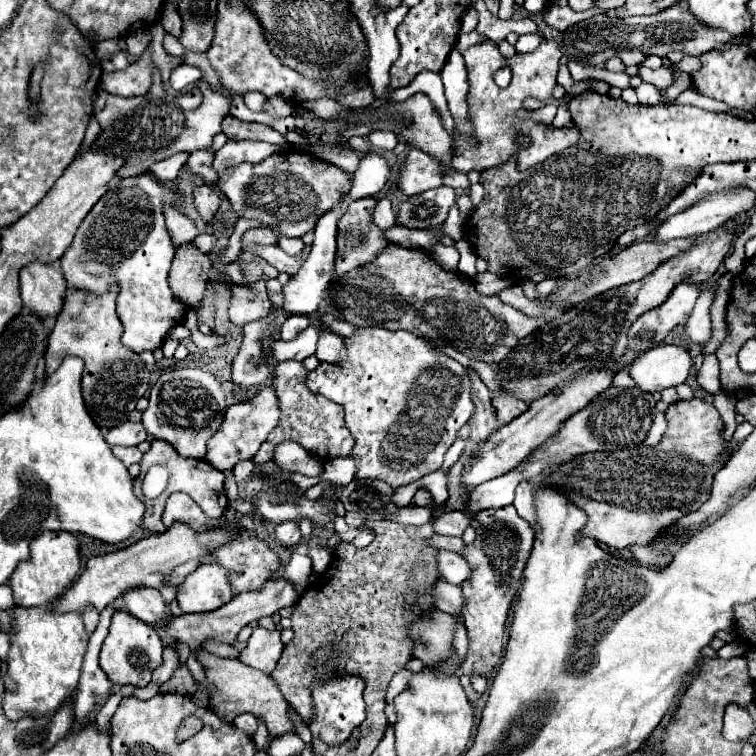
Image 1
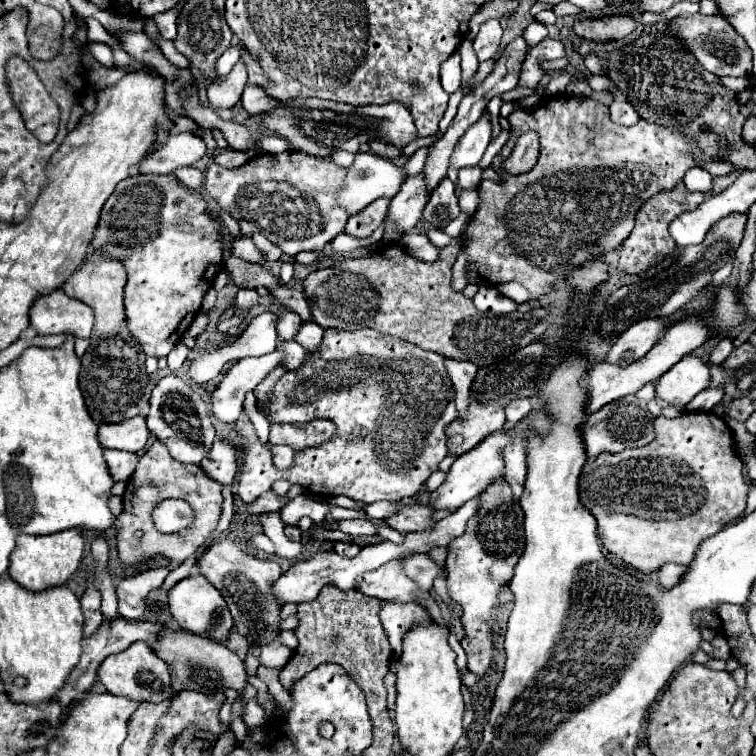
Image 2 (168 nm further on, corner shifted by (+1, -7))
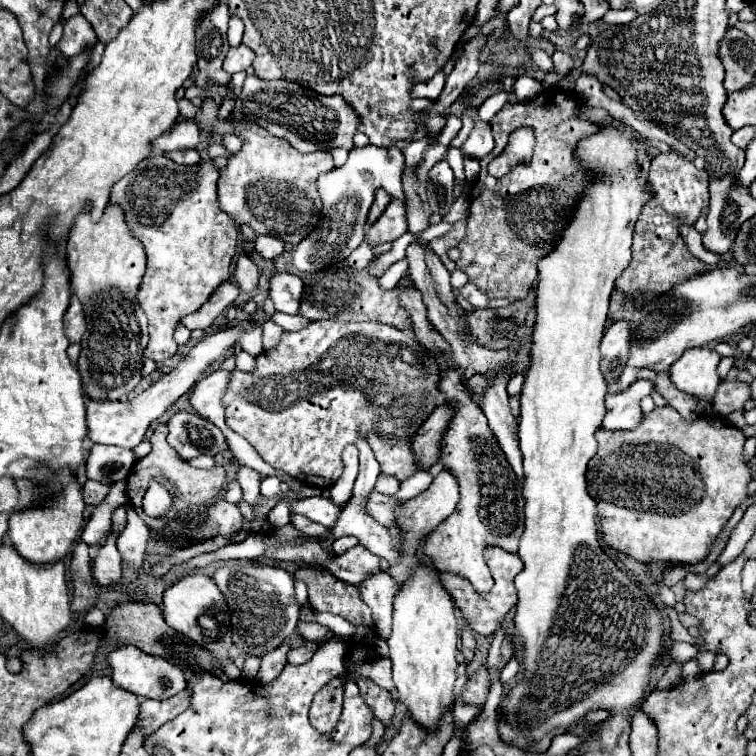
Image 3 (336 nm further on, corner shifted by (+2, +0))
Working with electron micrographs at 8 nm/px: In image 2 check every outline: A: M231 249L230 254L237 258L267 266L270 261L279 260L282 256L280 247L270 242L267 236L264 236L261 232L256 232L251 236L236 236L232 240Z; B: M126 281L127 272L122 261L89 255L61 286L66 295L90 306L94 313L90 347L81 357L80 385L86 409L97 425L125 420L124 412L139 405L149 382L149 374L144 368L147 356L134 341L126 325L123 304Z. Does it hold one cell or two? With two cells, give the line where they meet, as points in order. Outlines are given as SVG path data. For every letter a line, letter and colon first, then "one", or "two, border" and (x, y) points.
A: two, border (251, 236), (253, 243), (269, 261)
B: one

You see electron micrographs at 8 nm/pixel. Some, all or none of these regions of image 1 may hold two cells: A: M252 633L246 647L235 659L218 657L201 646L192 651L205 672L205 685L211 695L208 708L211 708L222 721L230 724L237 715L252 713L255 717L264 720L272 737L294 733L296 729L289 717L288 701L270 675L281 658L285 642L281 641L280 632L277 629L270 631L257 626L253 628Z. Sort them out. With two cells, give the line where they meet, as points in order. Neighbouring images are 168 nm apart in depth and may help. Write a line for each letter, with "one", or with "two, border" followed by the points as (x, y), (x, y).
A: two, border (237, 659), (253, 667), (269, 675)

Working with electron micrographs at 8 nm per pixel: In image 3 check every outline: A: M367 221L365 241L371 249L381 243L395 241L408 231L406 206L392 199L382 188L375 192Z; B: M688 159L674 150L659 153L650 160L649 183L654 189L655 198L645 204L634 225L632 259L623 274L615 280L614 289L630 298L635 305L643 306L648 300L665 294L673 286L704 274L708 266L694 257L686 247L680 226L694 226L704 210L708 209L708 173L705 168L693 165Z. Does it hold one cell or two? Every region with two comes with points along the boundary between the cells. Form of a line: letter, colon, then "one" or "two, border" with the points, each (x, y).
A: two, border (392, 199), (376, 220), (368, 226)
B: one

